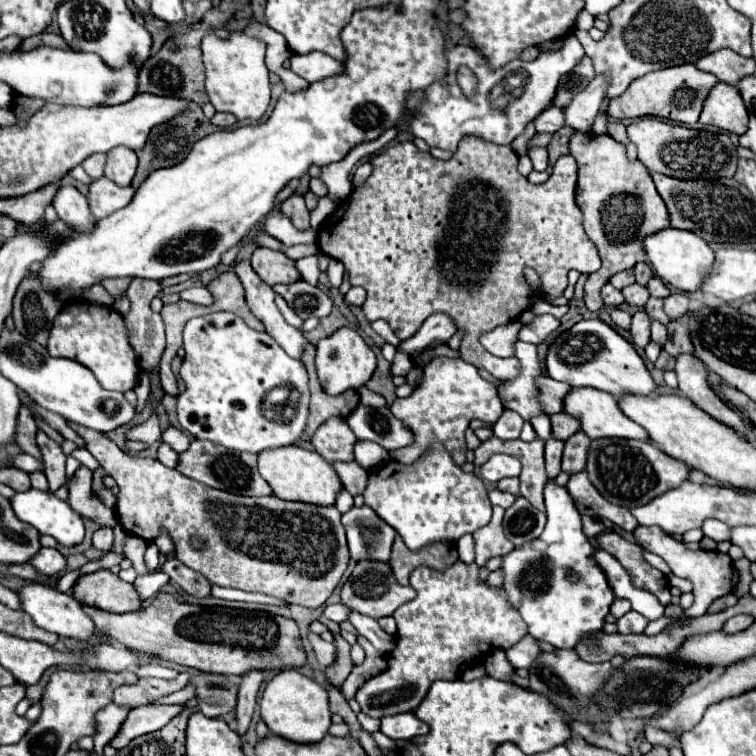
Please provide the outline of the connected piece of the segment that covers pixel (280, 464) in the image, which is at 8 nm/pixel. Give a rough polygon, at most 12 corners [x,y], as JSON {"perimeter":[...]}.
{"perimeter":[[316,451],[258,453],[274,495],[334,505],[342,483]]}

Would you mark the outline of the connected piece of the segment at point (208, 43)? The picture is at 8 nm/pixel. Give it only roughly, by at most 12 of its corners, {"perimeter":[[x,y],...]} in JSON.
{"perimeter":[[244,31],[202,39],[216,111],[260,119],[266,43]]}

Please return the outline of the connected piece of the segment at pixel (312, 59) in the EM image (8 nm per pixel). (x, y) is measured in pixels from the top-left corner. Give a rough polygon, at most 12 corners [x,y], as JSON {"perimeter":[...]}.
{"perimeter":[[292,55],[290,69],[314,83],[342,71],[334,57]]}

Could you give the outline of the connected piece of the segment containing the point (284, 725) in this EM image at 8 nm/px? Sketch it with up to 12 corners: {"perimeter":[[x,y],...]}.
{"perimeter":[[298,669],[262,693],[274,735],[316,743],[330,727],[328,693]]}

